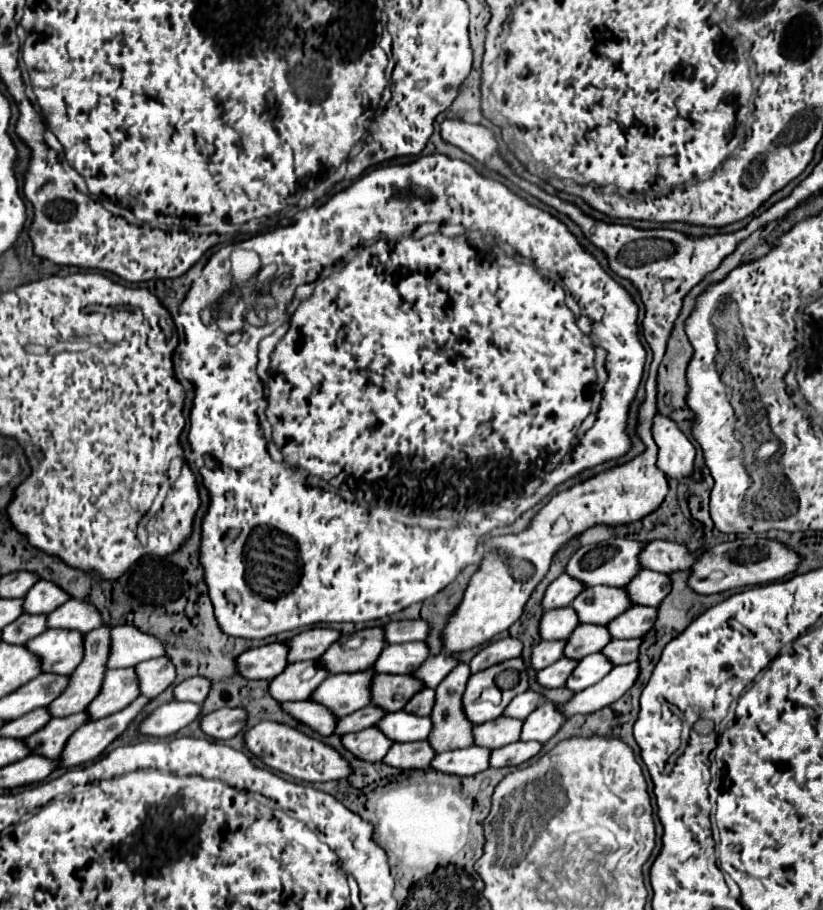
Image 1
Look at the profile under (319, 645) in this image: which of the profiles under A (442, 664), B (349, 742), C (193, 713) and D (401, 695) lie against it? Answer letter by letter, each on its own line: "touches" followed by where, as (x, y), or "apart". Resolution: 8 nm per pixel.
A: apart
B: apart
C: apart
D: apart

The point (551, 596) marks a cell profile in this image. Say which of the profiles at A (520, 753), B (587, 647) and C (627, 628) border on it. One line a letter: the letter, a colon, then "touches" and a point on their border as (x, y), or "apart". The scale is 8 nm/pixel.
A: apart
B: apart
C: apart

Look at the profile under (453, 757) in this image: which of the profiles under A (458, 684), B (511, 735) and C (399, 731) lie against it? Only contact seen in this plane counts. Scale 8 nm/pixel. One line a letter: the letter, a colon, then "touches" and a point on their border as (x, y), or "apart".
A: touches (455, 749)
B: touches (484, 746)
C: apart

